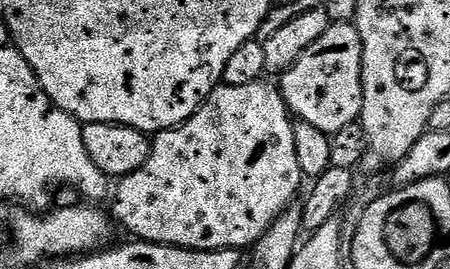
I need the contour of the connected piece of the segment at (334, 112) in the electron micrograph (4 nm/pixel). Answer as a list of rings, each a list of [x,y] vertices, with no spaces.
[[[355,22],[332,23],[298,61],[278,79],[280,96],[289,112],[299,122],[314,125],[327,135],[338,133],[346,125],[357,122],[362,109],[362,37]]]

